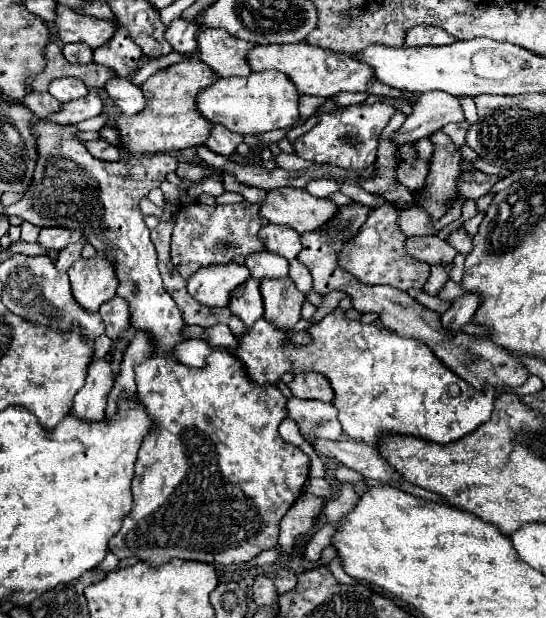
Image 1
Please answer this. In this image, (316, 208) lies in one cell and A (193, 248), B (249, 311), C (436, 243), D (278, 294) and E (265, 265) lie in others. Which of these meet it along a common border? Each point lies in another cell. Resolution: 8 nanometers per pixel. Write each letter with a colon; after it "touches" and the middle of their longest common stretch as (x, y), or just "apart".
A: touches (260, 216)
B: apart
C: apart
D: apart
E: apart

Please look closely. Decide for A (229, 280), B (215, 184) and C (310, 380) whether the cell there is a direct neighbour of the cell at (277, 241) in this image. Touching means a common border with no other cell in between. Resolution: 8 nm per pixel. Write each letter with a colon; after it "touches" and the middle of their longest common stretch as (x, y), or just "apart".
A: apart
B: apart
C: apart

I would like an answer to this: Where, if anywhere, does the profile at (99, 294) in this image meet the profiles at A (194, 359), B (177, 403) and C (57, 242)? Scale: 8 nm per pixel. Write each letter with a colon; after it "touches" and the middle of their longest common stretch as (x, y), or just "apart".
A: apart
B: touches (113, 266)
C: apart

